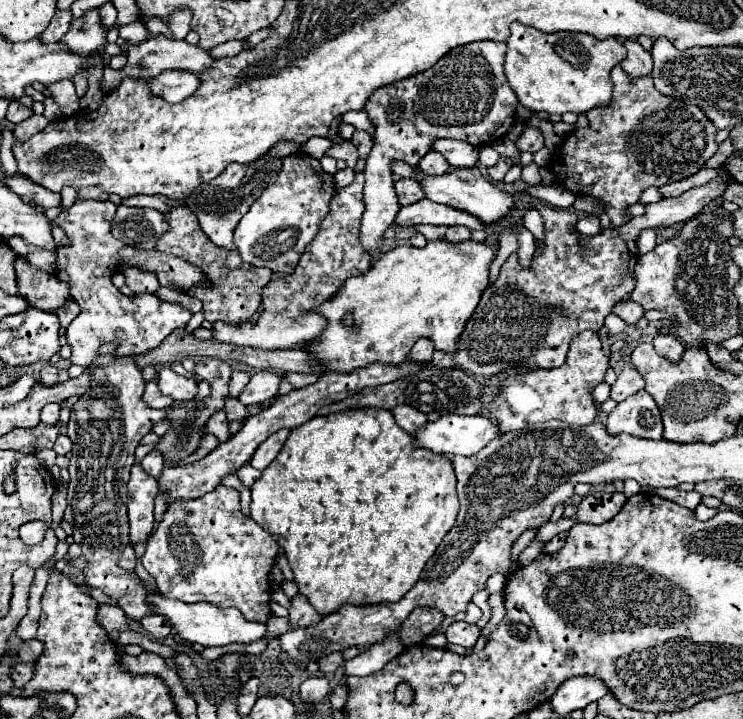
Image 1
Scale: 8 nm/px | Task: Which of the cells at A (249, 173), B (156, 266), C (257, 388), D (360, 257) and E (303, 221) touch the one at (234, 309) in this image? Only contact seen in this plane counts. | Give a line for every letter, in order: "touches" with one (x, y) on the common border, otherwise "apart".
A: touches (204, 231)
B: touches (191, 263)
C: apart
D: touches (228, 322)
E: touches (252, 264)

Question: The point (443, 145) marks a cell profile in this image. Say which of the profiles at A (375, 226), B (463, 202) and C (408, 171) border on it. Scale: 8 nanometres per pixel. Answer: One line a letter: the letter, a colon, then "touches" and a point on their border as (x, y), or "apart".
A: touches (454, 138)
B: touches (464, 167)
C: apart

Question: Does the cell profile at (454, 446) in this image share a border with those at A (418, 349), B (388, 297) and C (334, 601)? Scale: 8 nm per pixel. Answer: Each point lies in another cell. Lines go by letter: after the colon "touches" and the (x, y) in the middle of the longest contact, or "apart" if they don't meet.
A: apart
B: apart
C: touches (429, 448)

